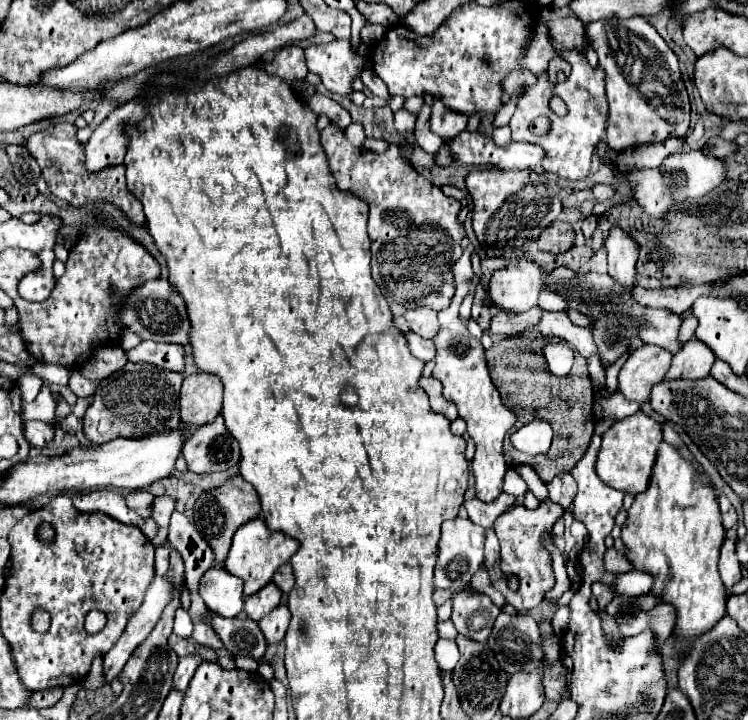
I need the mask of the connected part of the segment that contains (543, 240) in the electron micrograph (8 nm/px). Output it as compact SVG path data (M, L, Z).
M552 223L548 229L544 229L544 233L538 237L538 247L542 251L550 251L550 253L564 253L572 247L574 243L574 229L568 223Z

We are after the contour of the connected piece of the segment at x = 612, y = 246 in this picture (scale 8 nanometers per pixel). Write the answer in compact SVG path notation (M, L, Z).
M614 227L606 239L608 275L624 289L632 289L636 285L636 247L636 241L632 241L632 237L620 227Z

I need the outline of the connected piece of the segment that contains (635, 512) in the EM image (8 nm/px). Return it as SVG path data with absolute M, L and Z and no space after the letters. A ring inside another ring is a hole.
M666 441L660 443L648 487L628 509L628 521L622 525L622 541L628 547L626 557L634 567L654 575L652 593L676 607L676 649L684 653L692 639L710 631L726 615L728 595L718 573L720 545L726 531L714 485L704 481L694 465Z

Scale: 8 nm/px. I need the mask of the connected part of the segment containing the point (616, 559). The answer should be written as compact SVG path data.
M614 547L606 551L604 565L606 565L608 571L620 571L620 573L628 573L628 571L632 571L632 563L628 563L628 559L624 557L624 553L616 551Z

